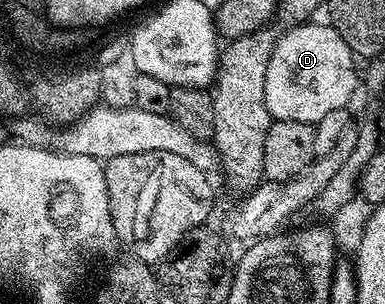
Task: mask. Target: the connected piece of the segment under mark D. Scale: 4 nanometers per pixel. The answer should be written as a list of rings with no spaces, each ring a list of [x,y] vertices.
[[[296,23],[284,34],[275,38],[272,54],[266,63],[266,83],[264,84],[264,102],[266,111],[270,111],[273,121],[297,121],[315,126],[317,121],[326,119],[330,111],[348,109],[352,96],[356,93],[357,58],[352,56],[346,39],[338,35],[331,24],[312,25],[313,23]]]

